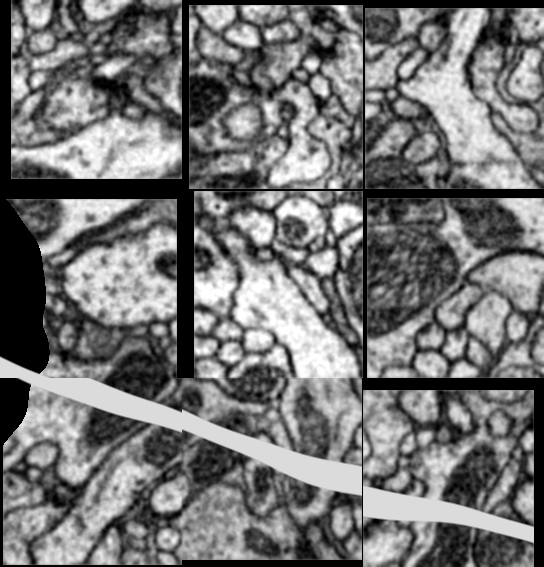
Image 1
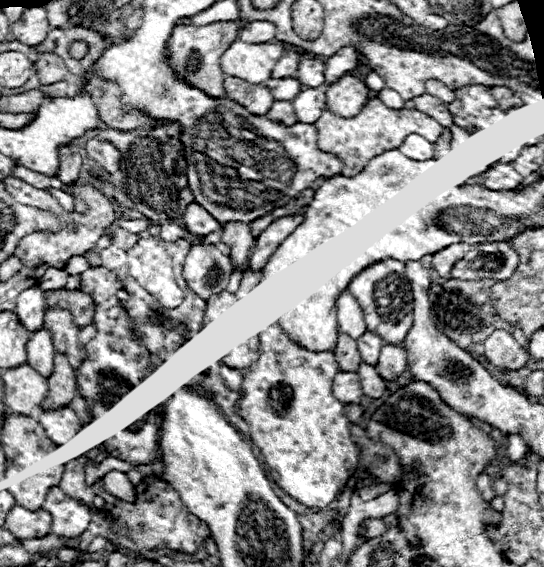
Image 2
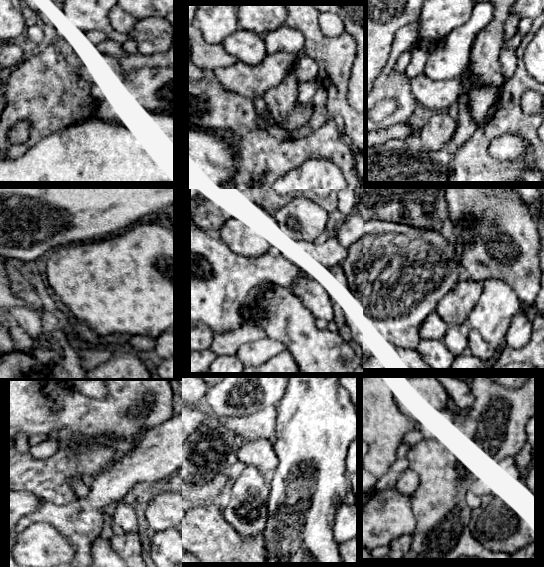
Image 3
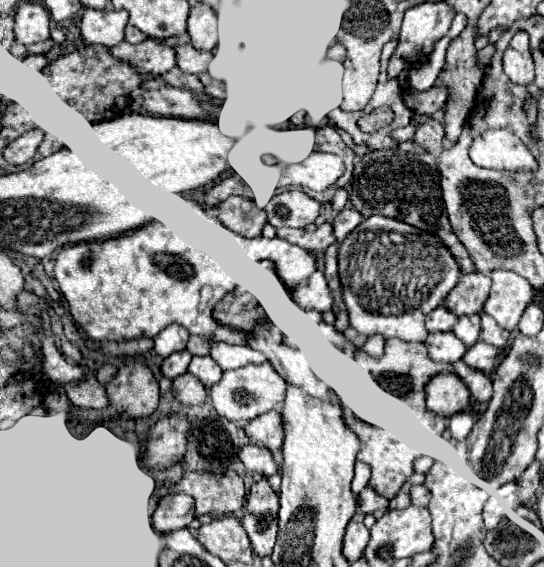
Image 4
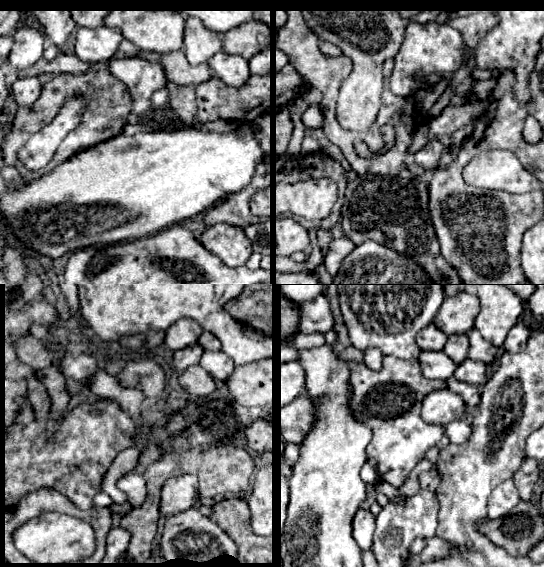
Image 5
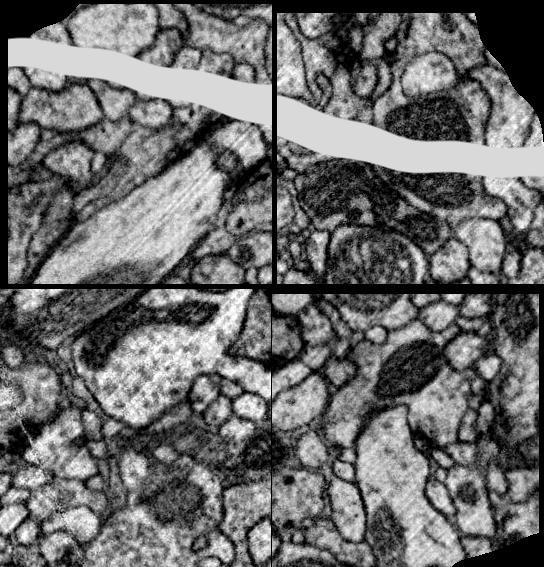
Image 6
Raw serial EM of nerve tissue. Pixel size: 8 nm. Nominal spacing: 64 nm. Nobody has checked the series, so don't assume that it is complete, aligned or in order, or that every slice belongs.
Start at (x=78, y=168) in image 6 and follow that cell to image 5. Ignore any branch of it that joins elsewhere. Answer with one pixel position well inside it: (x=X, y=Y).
(x=143, y=78)

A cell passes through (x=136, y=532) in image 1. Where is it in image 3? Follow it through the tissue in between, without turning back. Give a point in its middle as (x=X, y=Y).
(x=125, y=517)

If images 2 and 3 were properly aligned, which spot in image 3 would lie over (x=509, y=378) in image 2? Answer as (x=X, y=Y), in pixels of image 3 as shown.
(x=137, y=502)

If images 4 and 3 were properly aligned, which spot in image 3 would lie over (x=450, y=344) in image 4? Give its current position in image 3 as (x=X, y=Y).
(x=440, y=352)

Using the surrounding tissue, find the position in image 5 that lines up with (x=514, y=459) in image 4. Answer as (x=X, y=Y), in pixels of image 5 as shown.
(x=513, y=455)

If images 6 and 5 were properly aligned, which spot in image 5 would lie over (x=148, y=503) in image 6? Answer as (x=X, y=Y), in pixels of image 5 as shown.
(x=87, y=413)

